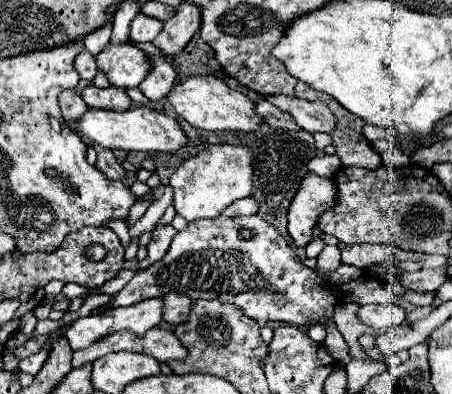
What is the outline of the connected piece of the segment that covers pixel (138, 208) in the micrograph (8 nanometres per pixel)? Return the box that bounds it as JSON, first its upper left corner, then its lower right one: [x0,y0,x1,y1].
[126,201,150,227]

